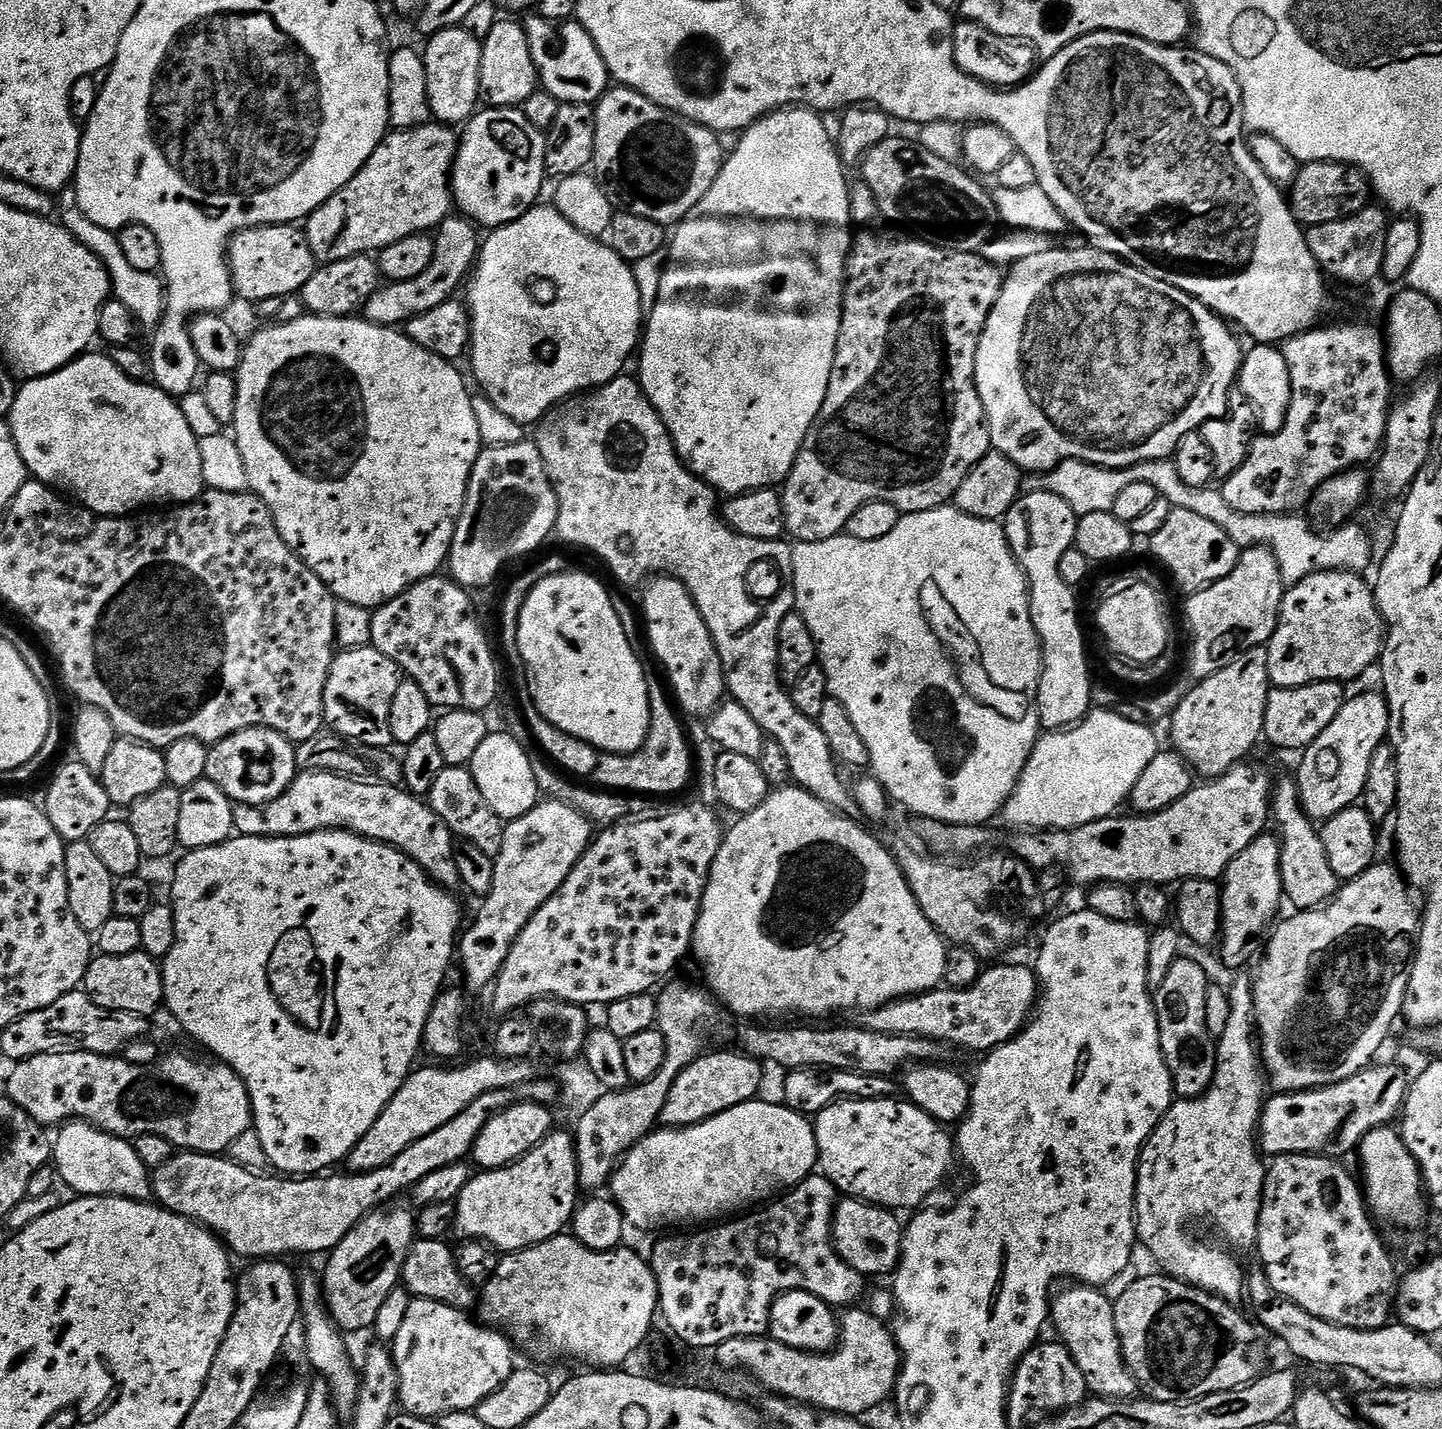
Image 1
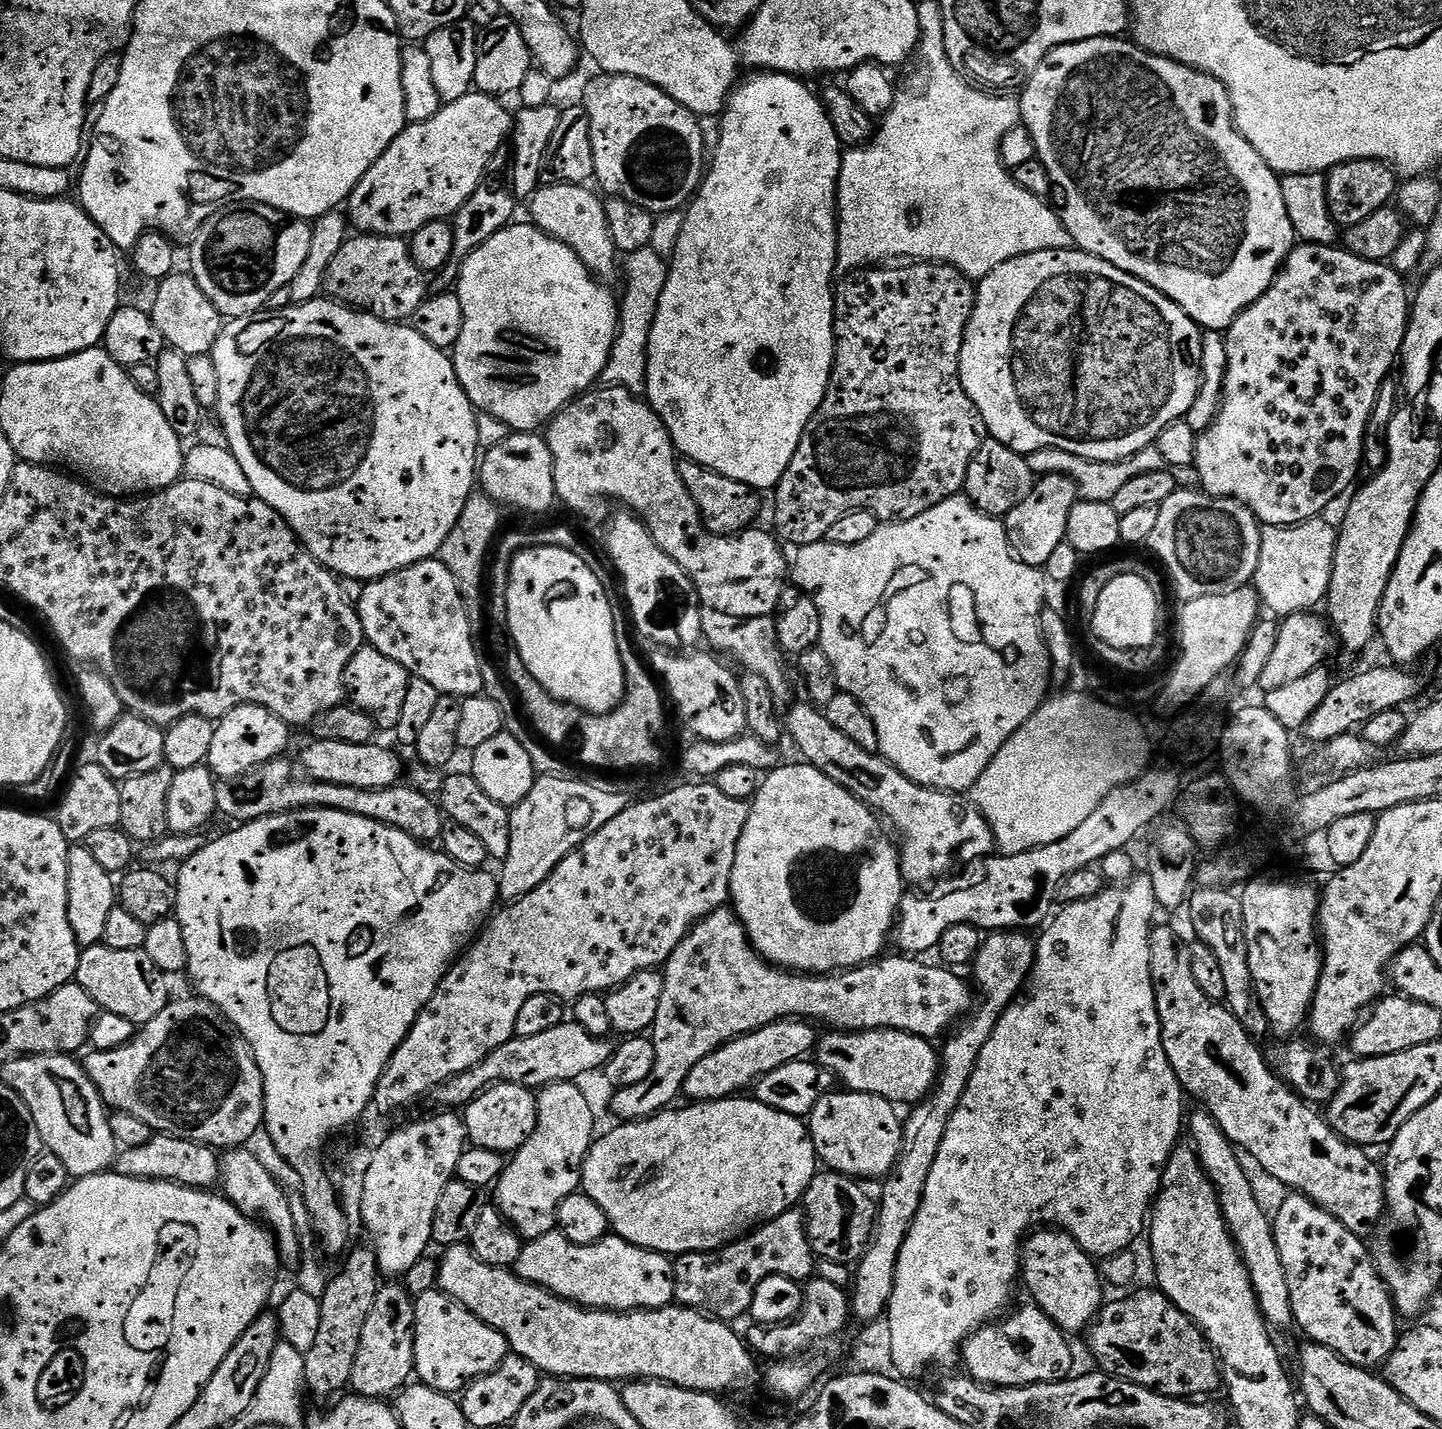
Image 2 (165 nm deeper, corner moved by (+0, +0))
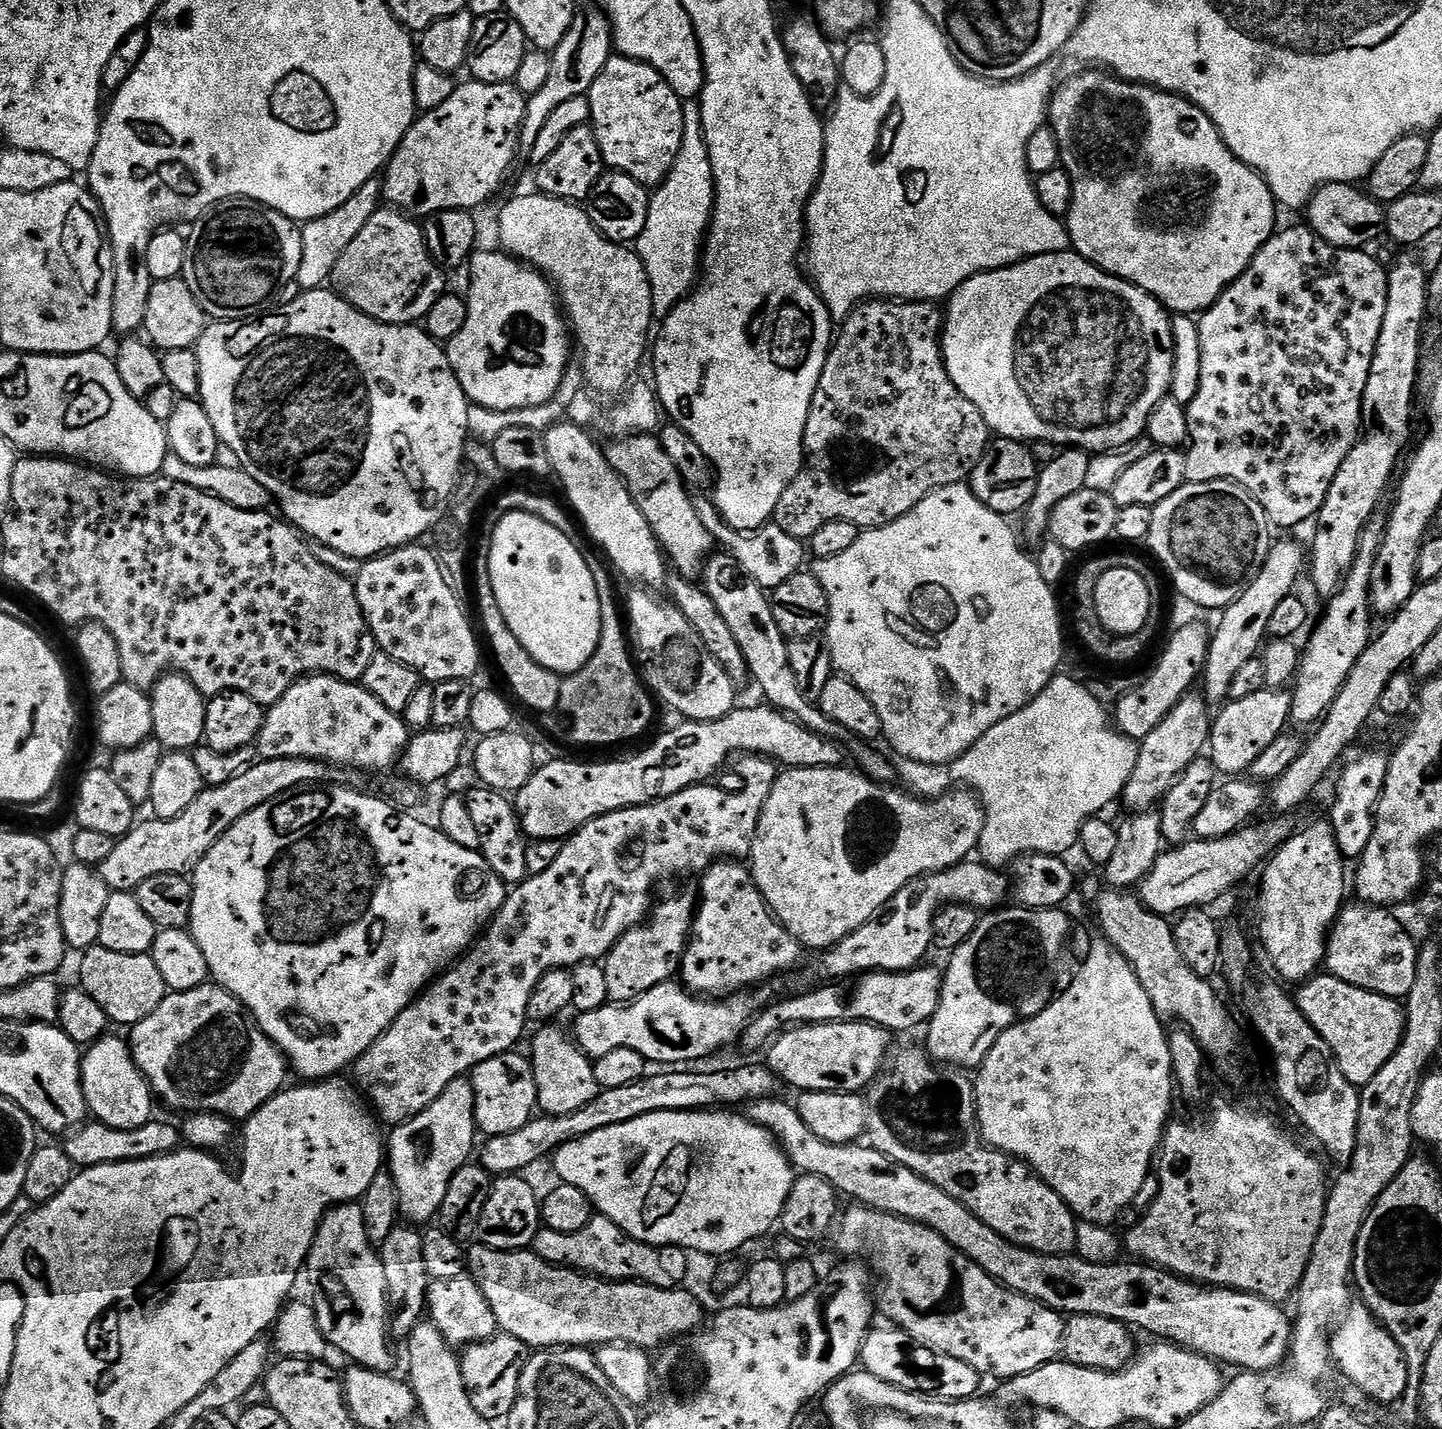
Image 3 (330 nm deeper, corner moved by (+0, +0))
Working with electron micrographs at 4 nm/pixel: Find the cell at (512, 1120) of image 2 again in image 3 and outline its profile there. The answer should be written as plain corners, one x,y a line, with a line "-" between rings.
516,1050
504,1052
501,1056
482,1062
470,1073
474,1086
476,1127
485,1137
511,1134
534,1119
538,1105
532,1061
527,1055
519,1056
518,1053

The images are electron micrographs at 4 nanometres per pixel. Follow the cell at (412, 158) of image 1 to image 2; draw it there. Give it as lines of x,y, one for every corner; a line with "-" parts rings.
475,90
466,93
462,98
458,98
453,104
444,104
438,114
434,114
434,118
430,118
421,124
408,124
398,134
398,138
394,138
394,142
390,142
390,146
382,155
374,162
374,166
370,166
370,170
366,170
366,174
358,182
358,186
352,192
346,201
346,215
350,221
351,227
360,234
371,234
373,236
399,236
401,238
411,237
413,232
422,230
422,226
426,226
435,220
448,220
455,217
456,212
470,198
470,194
474,194
474,190
478,190
480,181
485,179
488,163
496,156
496,151
504,144
504,139
509,139
510,133
514,128
514,116
510,111
507,112
503,108
501,101
495,96
487,96
485,92
477,92

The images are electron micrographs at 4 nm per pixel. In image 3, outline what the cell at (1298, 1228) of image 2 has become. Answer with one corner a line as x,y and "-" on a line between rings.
1353,1303
1339,1317
1330,1336
1330,1356
1335,1367
1336,1364
1340,1367
1341,1374
1374,1403
1392,1406
1402,1398
1407,1384
1407,1368
1402,1350
1363,1303

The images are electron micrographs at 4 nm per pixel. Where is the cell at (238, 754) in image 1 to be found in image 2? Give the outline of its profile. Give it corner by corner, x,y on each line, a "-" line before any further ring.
247,704
230,710
221,720
215,721
214,739
210,745
207,766
220,780
238,778
242,774
262,768
271,760
281,759
288,748
290,726
270,710

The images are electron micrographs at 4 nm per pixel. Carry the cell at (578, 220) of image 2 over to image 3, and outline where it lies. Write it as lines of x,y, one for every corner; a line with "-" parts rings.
535,194
536,196
516,196
513,200
508,200
504,204
504,209
500,212
500,240
503,251
519,258
521,261
527,262
531,267
541,271
549,280
552,281
559,299
563,302
568,313
568,320
571,329
574,331
574,338
580,342
580,360
584,363
584,376
588,379
587,387
593,393
601,392
604,396
616,396
627,393
630,385
637,379
636,371
640,368
640,363
646,360
650,352
650,336
648,340
648,331
652,328
654,317
652,307
654,306
654,298
650,290
650,278
646,274
646,270
640,263
639,256
631,247
615,244
613,240
607,240
594,226
594,222
588,217
587,211
579,203
571,200
559,200
553,196
543,194

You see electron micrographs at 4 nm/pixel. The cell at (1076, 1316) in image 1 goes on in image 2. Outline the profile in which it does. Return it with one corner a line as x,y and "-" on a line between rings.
1059,1230
1033,1231
1023,1241
1020,1266
1023,1287
1025,1284
1032,1295
1031,1303
1041,1308
1061,1332
1083,1333
1099,1317
1106,1303
1100,1269
1097,1261
1084,1252
1082,1246
1078,1246
1070,1233

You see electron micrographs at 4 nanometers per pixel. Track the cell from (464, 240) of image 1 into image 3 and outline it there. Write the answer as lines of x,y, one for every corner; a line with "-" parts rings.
593,6
589,12
577,11
570,26
562,38
561,44
551,53
550,82
538,90
538,94
527,97
528,105
524,111
524,121
520,127
519,155
531,157
534,142
538,142
538,133
546,126
550,114
562,106
562,102
570,102
570,98
587,96
590,86
594,86
594,78
606,66
606,62
614,55
614,37
612,22
608,13
599,7

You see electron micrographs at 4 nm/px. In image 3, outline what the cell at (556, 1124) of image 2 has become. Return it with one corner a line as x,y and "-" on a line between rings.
544,1026
532,1040
530,1059
536,1083
536,1102
541,1113
550,1116
570,1114
582,1110
600,1092
594,1078
593,1061
576,1045
575,1039
556,1026

